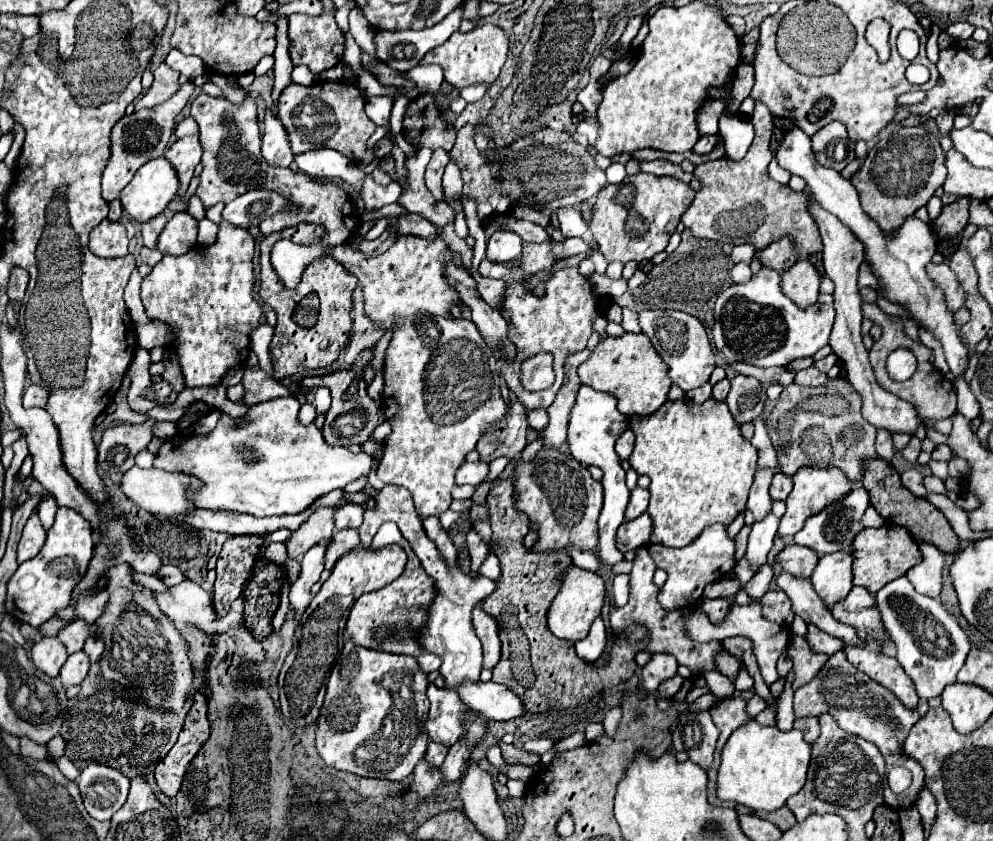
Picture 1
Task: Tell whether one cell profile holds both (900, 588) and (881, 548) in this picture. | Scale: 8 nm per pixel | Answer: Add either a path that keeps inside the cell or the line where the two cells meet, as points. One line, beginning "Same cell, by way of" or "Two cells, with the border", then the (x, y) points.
Two cells, with the border (875, 594), (884, 585), (890, 583), (890, 581), (906, 576)

